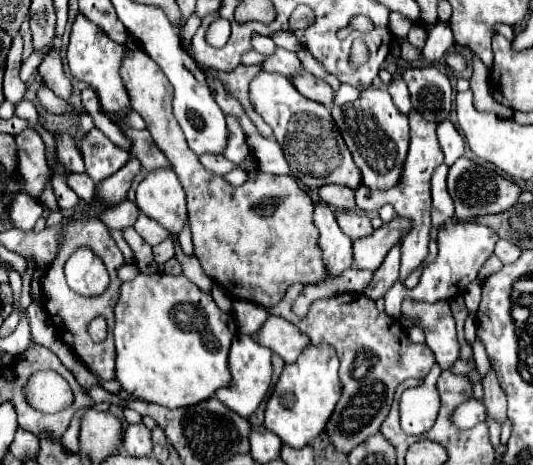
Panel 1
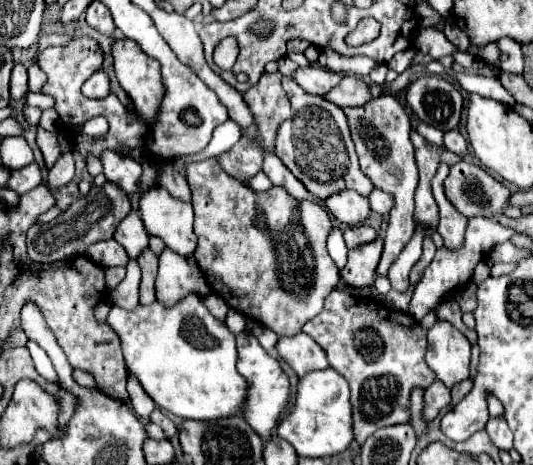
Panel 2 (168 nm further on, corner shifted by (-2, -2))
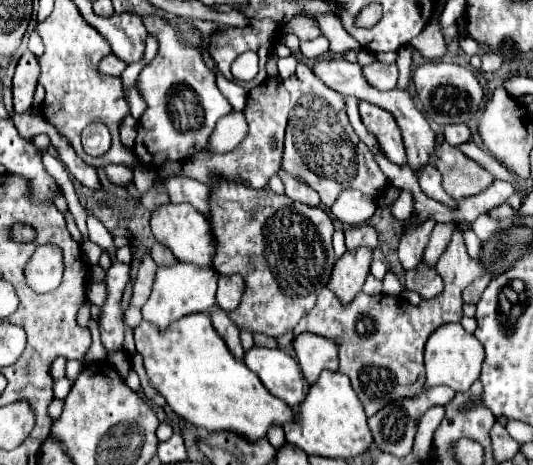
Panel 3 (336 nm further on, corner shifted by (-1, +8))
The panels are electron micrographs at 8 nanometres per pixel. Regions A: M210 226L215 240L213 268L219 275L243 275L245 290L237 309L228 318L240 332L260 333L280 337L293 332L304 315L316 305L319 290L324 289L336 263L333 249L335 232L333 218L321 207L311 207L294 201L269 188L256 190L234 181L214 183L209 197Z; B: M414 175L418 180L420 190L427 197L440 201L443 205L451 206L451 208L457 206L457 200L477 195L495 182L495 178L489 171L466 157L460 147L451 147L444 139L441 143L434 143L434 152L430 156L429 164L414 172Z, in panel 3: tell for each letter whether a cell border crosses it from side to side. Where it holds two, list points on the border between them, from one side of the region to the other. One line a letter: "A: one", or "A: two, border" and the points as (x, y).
A: one
B: two, border (429, 163), (440, 173), (441, 185), (444, 190), (456, 200)

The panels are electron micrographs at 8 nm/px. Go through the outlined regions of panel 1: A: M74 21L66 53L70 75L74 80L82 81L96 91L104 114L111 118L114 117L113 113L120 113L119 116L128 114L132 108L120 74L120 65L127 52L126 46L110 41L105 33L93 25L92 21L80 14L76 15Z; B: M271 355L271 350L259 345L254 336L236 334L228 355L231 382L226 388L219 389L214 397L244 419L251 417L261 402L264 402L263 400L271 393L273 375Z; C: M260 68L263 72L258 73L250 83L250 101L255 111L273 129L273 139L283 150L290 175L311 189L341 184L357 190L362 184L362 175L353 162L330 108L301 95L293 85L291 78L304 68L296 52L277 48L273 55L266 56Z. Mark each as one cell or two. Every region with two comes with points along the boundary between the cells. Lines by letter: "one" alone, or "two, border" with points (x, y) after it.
A: one
B: one
C: two, border (263, 70), (279, 72), (290, 79)

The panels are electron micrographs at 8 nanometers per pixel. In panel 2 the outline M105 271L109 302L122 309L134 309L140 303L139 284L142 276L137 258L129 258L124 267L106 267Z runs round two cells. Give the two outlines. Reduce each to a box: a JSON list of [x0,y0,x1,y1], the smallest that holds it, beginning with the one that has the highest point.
[[109,258,142,310],[106,266,126,292]]

